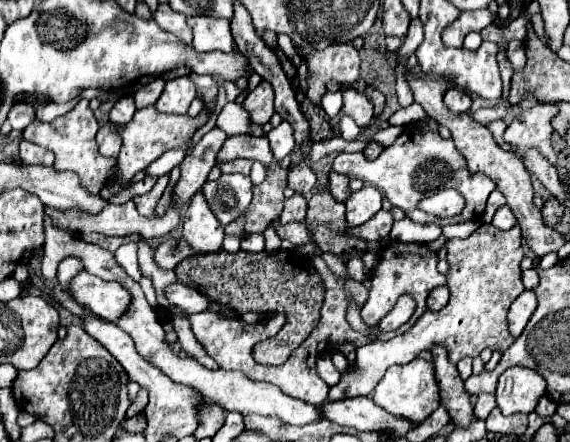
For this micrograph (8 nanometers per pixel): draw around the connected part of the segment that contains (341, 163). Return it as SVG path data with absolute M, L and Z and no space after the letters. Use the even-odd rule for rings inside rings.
M406 129L390 147L386 147L378 159L368 161L362 153L340 153L334 159L334 171L356 177L362 181L368 181L372 187L378 187L378 191L384 191L386 199L394 205L400 207L408 219L416 223L438 223L438 225L448 225L448 223L460 223L460 221L472 221L480 219L486 207L488 195L496 189L496 183L484 175L484 173L474 173L470 175L466 169L466 159L464 155L454 147L452 139L442 139L438 131L420 131L420 129ZM442 189L456 189L462 193L466 199L466 205L462 213L454 217L440 219L436 215L430 215L418 207L418 203L426 197L432 197L434 193Z

